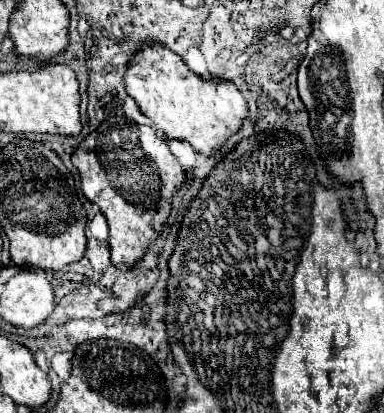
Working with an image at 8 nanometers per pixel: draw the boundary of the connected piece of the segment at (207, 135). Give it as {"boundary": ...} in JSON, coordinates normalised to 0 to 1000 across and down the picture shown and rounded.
{"boundary":[[[414,102],[398,111],[378,107],[346,131],[326,179],[326,218],[435,334],[487,339],[523,373],[576,363],[581,344],[622,315],[643,281],[643,247],[607,199],[513,184],[482,160],[466,131]]]}

